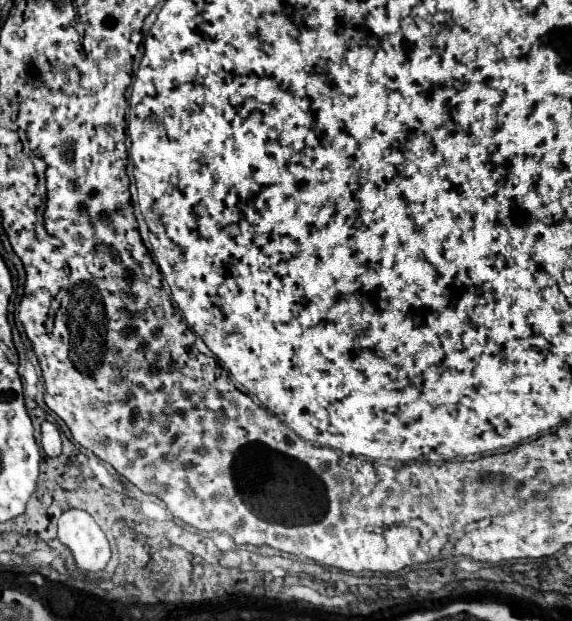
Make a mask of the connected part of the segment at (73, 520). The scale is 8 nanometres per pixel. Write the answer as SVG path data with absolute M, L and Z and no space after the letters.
M68 509L58 519L58 539L72 551L82 571L102 571L110 559L110 545L98 523L82 509Z

